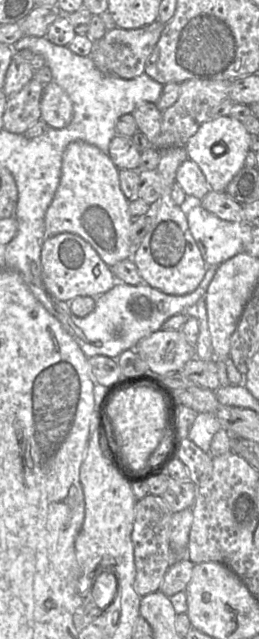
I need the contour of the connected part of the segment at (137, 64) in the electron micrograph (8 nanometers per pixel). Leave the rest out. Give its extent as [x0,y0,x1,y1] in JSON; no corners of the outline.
[90,20,165,79]

